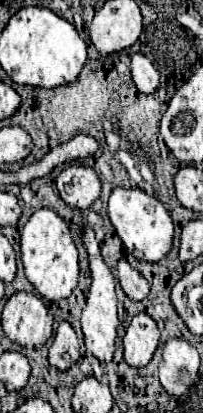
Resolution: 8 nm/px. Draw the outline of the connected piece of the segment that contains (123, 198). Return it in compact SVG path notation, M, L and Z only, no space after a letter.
M114 189L108 199L108 217L122 239L126 251L142 261L158 263L172 249L174 225L164 205L142 189Z

